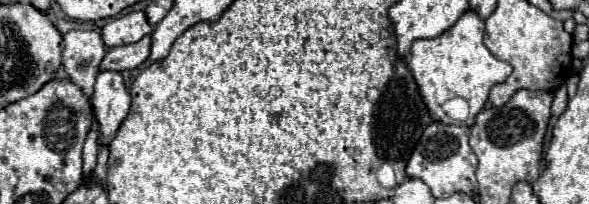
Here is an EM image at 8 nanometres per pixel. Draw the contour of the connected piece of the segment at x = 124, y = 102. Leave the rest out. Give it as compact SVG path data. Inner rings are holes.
M100 71L94 85L94 113L100 121L100 143L108 145L116 135L116 129L130 111L130 93L124 85L124 77L118 71Z

